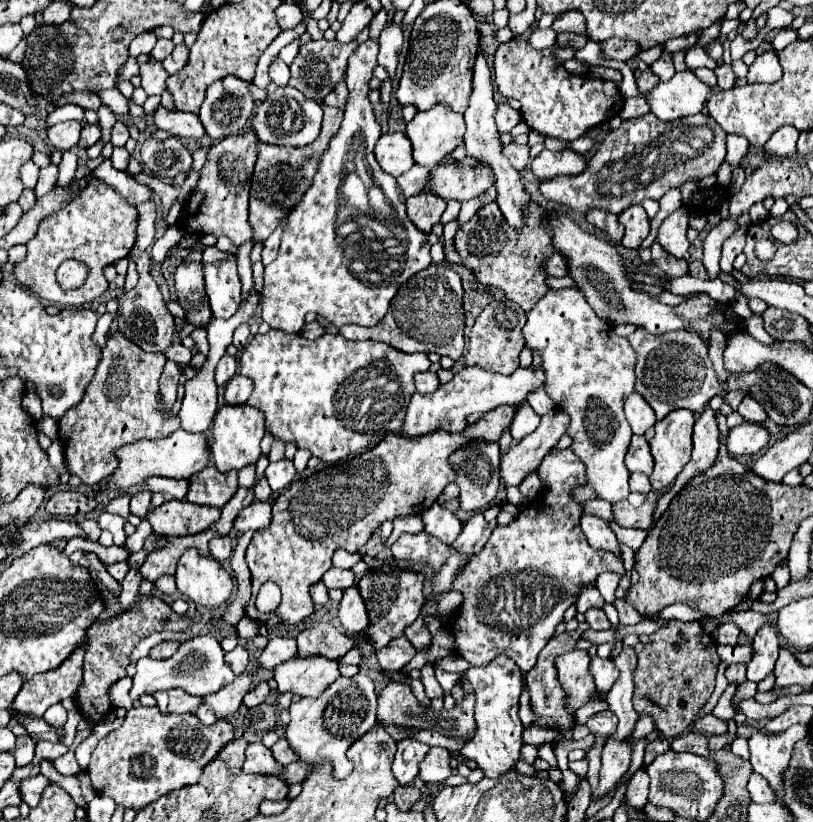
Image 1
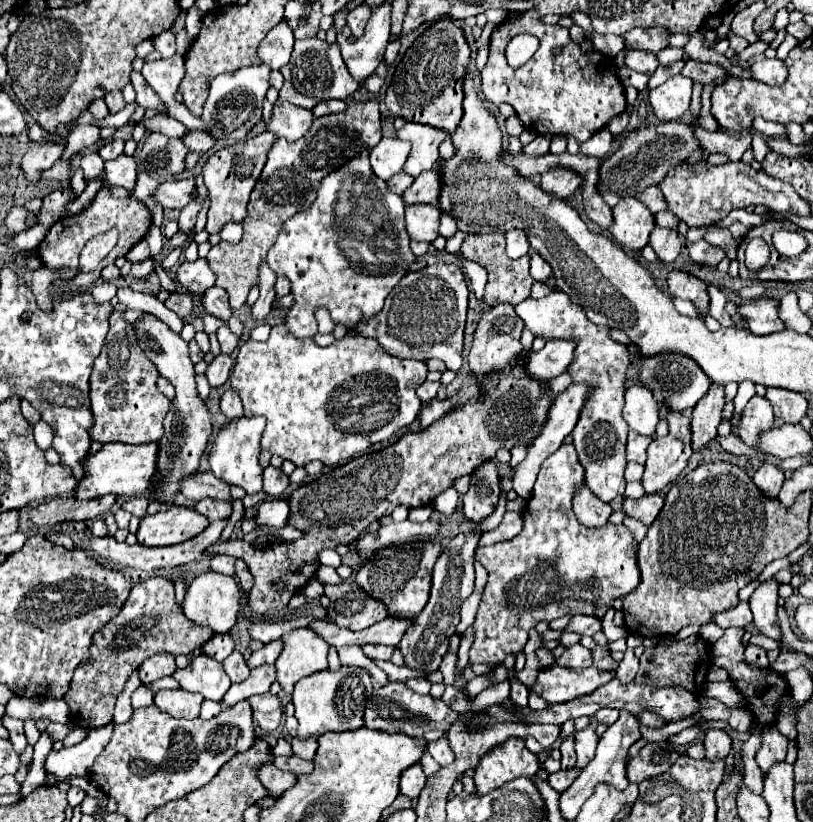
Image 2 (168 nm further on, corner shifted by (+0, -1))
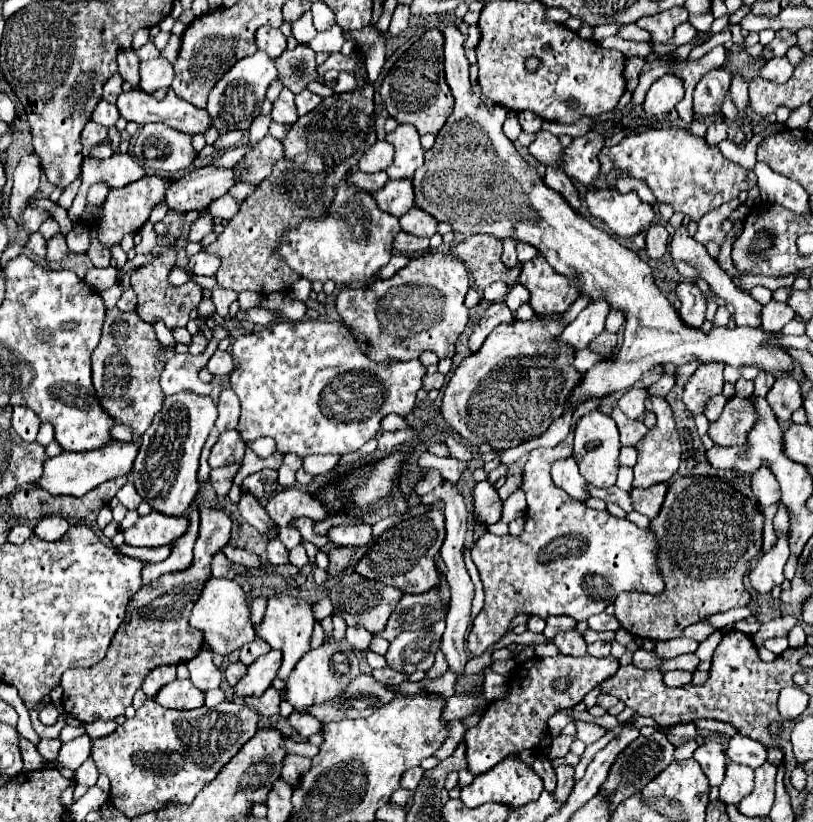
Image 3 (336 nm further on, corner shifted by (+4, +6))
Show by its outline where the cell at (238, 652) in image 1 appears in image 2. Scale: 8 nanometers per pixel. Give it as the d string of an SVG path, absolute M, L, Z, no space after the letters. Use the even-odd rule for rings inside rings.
M234 651L228 659L224 659L224 669L226 669L228 677L232 679L232 683L238 683L238 681L246 679L248 673L250 673L250 669L248 669L240 651Z

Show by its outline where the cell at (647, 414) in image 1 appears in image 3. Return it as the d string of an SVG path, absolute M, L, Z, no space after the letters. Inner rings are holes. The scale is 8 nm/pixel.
M630 388L618 402L620 410L628 416L628 418L638 418L640 414L644 414L644 400L646 400L646 390L644 388Z

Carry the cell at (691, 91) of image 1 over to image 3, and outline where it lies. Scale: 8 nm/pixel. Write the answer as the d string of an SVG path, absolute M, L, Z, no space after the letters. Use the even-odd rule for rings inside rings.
M666 74L650 86L650 90L646 92L646 100L644 100L642 108L644 108L646 116L658 118L658 116L670 114L682 98L684 98L682 80Z

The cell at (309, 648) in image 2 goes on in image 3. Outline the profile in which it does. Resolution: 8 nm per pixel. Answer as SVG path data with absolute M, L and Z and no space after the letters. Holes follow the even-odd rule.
M274 594L268 598L268 606L264 612L262 622L256 626L256 634L266 640L274 650L282 652L282 666L278 670L278 676L282 680L288 678L288 674L294 670L296 662L310 650L310 636L312 636L312 628L316 624L316 618L312 614L312 606L302 600L302 598L294 598L288 594Z

